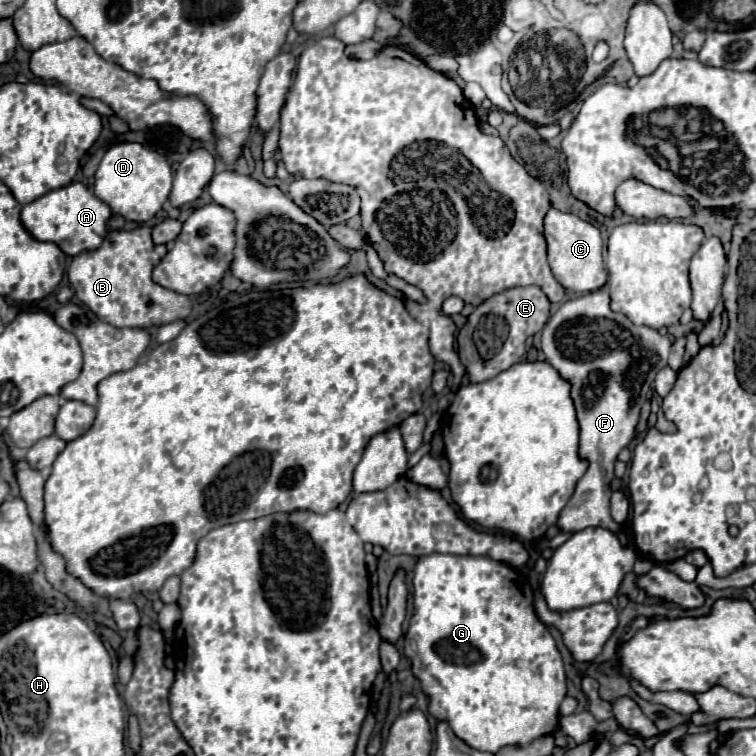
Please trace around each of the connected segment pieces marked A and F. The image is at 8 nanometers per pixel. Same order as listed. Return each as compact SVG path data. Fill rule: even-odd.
M73 182L65 188L53 190L31 204L25 204L21 210L21 222L33 238L43 242L55 242L69 256L77 256L83 250L95 250L97 246L101 246L107 234L109 218L111 208L81 182Z
M595 290L561 304L543 328L541 348L547 362L571 382L571 398L581 426L579 454L589 460L589 470L577 482L577 490L561 512L557 526L563 532L599 526L619 534L621 526L609 514L613 464L621 448L633 440L633 430L651 384L657 372L667 366L671 342L657 330L635 326L625 314L613 312L609 292ZM643 338L649 338L647 346L639 344Z

